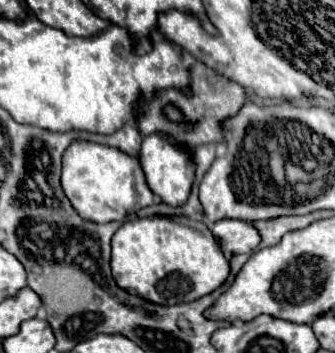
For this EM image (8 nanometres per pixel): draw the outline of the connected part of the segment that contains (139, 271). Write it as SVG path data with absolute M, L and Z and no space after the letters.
M143 217L127 221L113 235L111 247L111 269L117 285L131 295L145 297L159 305L201 299L219 289L231 273L229 261L209 227L201 221L189 221L187 217Z

